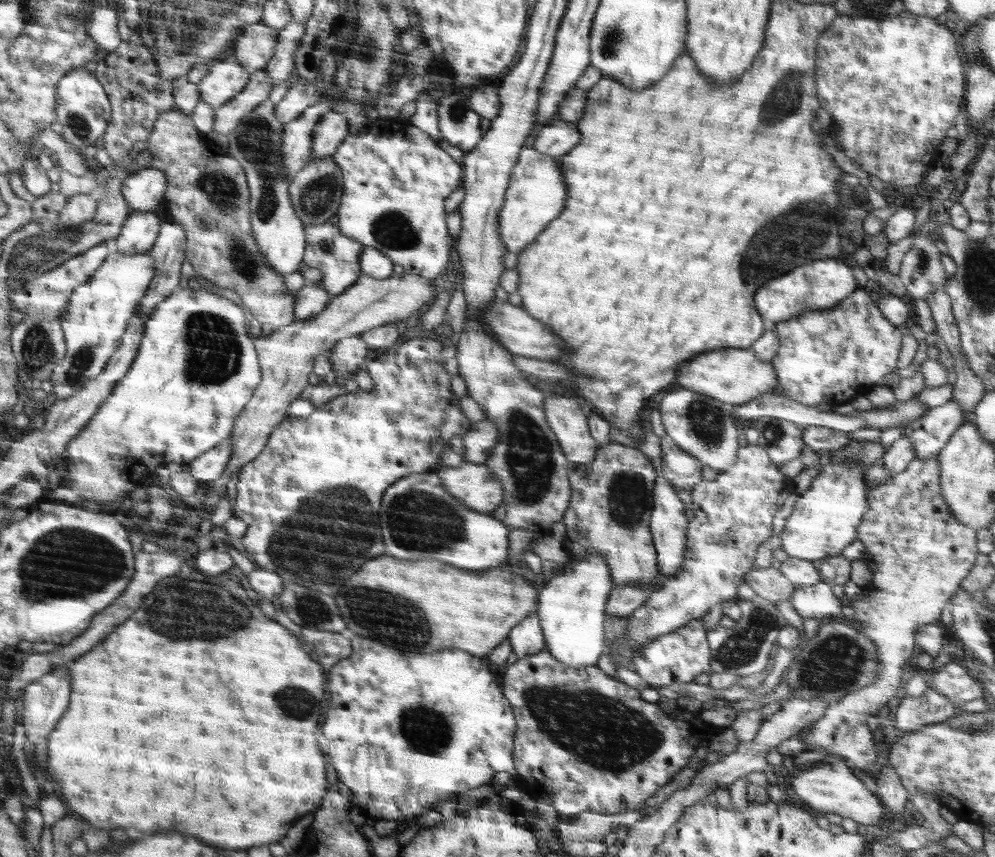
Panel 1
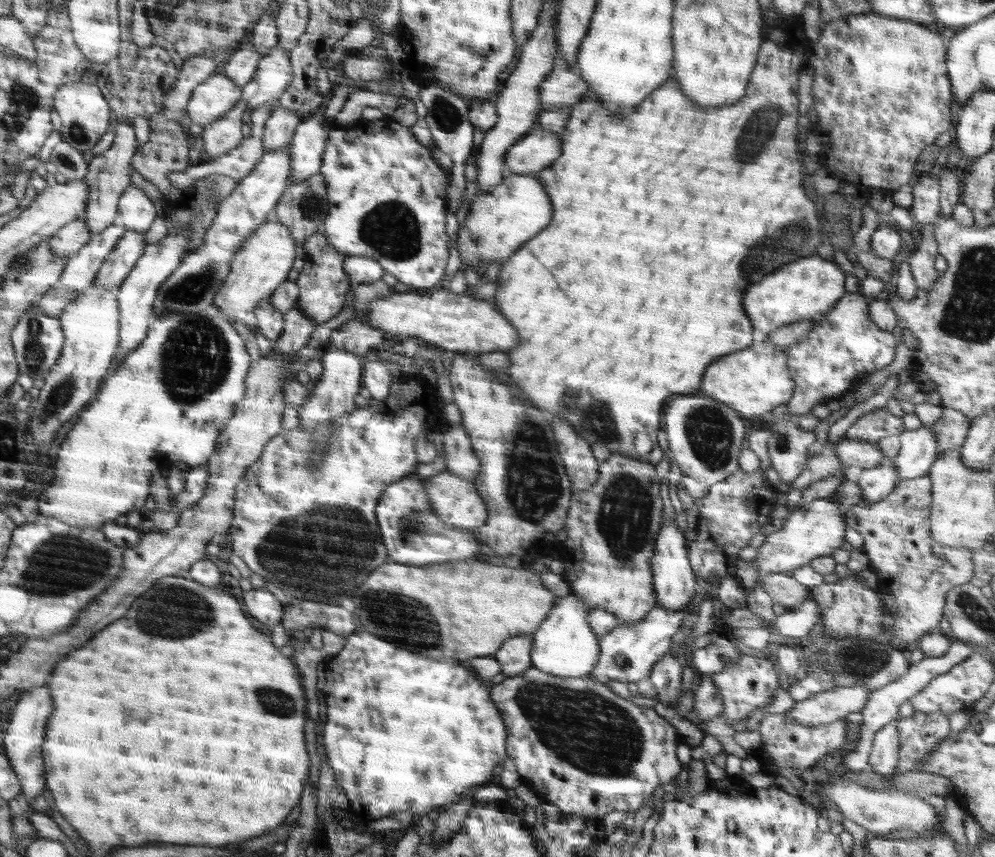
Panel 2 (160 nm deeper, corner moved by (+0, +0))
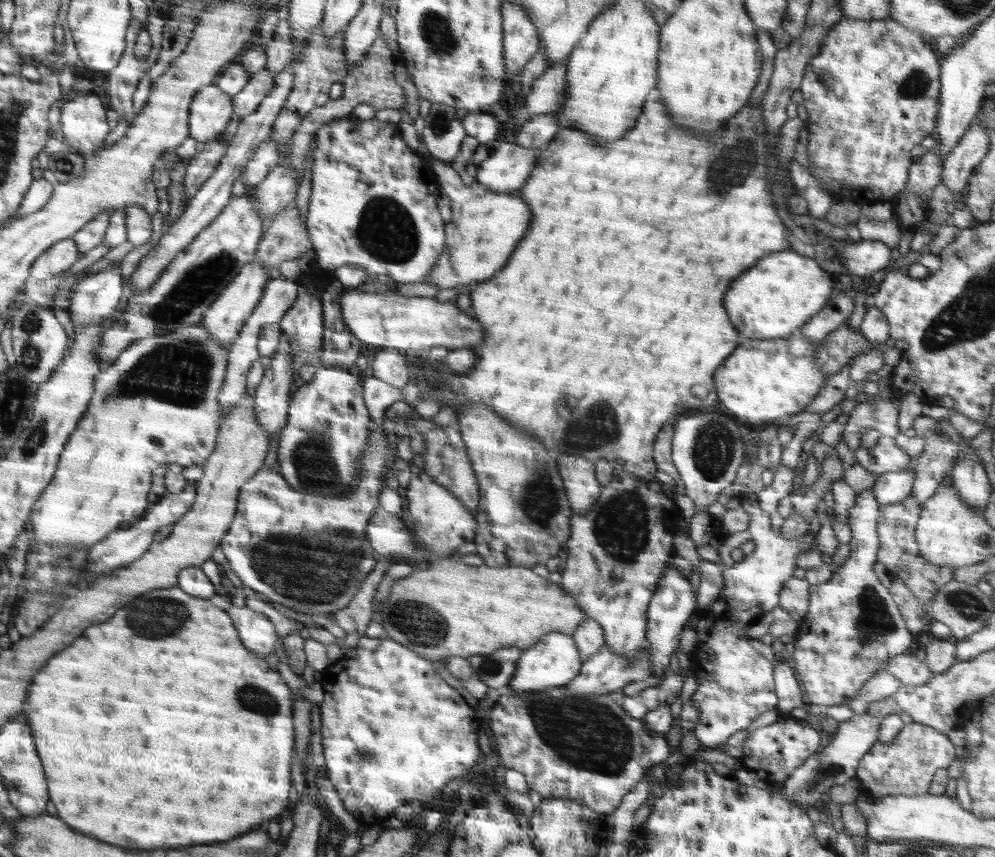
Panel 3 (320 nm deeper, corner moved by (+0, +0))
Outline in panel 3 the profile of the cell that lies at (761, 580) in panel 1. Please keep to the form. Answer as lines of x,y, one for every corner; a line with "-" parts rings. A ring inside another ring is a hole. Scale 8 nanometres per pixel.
801,573
789,578
779,592
779,606
786,610
789,618
799,622
806,616
809,605
811,584
801,577

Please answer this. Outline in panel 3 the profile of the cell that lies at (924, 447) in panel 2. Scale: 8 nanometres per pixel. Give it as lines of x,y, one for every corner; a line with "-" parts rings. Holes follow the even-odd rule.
914,456
913,462
909,464
907,470
890,472
876,478
876,484
873,486
873,493
879,506
896,504
911,494
914,480
916,480
916,461
917,457

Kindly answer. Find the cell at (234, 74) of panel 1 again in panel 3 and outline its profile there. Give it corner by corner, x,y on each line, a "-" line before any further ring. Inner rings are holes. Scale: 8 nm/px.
213,83
195,94
191,102
190,135
197,142
208,143
221,134
233,114
233,95

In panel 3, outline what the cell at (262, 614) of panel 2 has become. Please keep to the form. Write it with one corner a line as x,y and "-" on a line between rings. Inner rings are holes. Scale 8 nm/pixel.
232,602
226,610
228,614
232,614
232,622
236,622
236,630
240,630
244,646
256,656
266,658
278,647
279,638
275,626
264,613
260,614
248,608
236,608

